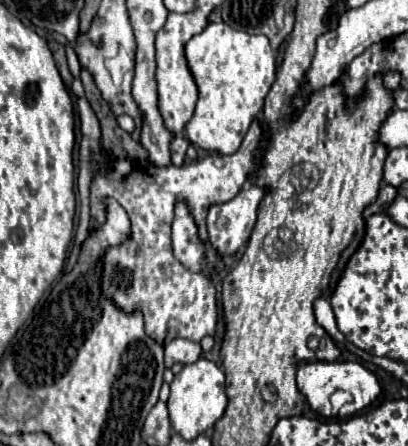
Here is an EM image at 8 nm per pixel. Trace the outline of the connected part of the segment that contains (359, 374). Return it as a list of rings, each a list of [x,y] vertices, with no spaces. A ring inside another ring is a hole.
[[[305,362],[297,370],[297,388],[301,390],[301,394],[305,394],[309,406],[325,418],[331,418],[329,396],[335,390],[347,390],[353,396],[353,402],[345,406],[345,418],[367,408],[381,392],[377,378],[357,362]]]

